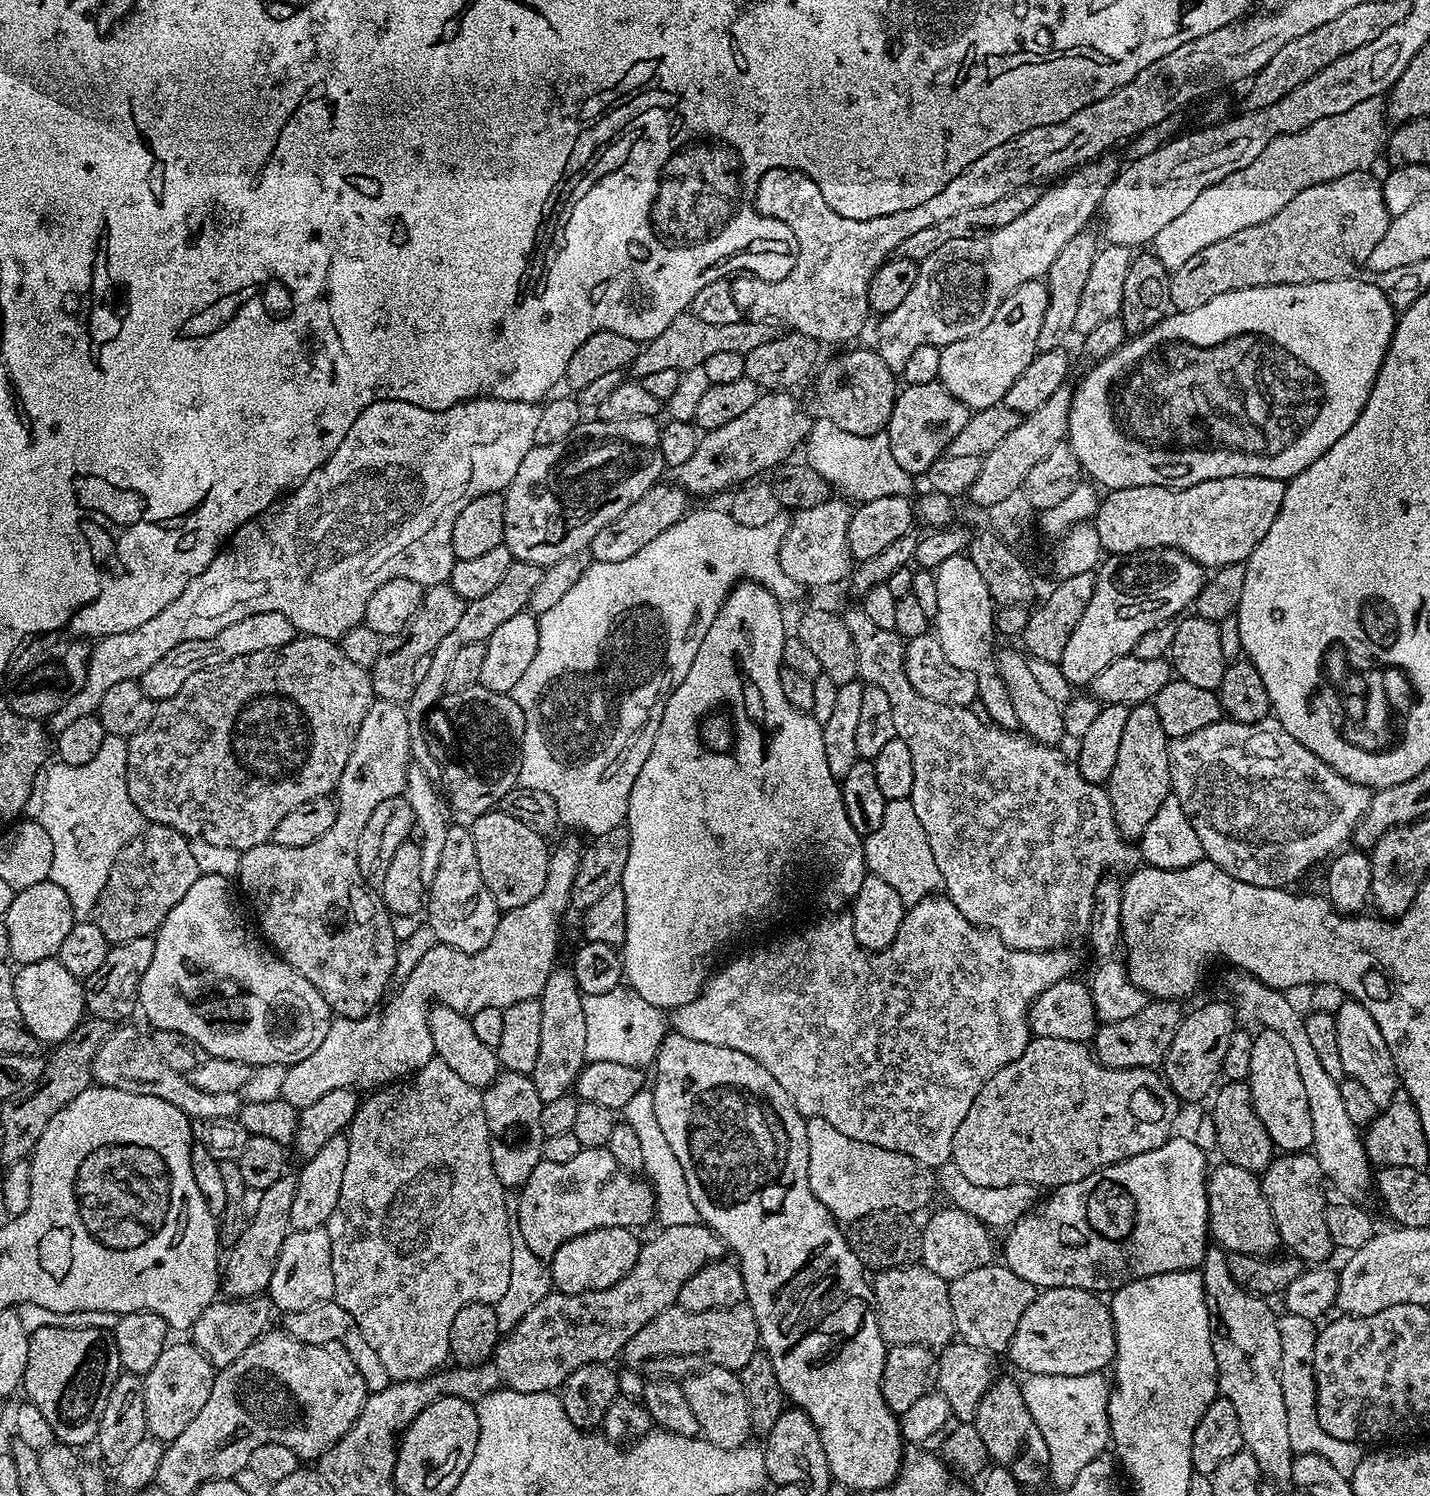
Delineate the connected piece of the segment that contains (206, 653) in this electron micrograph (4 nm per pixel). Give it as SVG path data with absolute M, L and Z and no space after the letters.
M267 612L266 614L250 614L250 618L242 618L242 622L234 622L226 626L226 630L218 630L210 638L182 642L182 646L174 646L170 654L162 654L146 674L139 678L139 684L146 694L157 702L178 694L178 689L190 674L198 674L198 670L206 670L210 666L222 666L222 662L230 662L233 658L242 658L246 654L258 654L258 650L278 650L278 646L286 646L297 639L298 631L286 614Z

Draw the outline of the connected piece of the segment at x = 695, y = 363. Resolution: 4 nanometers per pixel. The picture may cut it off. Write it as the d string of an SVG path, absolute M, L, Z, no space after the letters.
M684 312L662 334L647 341L641 347L638 358L634 358L630 372L637 381L642 382L646 374L654 374L661 370L678 370L680 373L704 365L706 358L725 350L734 354L747 356L750 350L755 350L766 338L766 332L760 329L759 319L741 318L738 322L726 322L726 326L714 326L714 322L702 322L702 318Z

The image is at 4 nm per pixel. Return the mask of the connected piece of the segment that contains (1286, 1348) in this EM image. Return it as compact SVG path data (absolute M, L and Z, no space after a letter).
M1281 1315L1277 1319L1278 1334L1280 1335L1280 1386L1284 1395L1286 1422L1290 1434L1290 1446L1296 1454L1318 1454L1329 1460L1339 1472L1347 1473L1355 1468L1362 1452L1357 1445L1342 1442L1326 1430L1316 1417L1316 1383L1312 1359L1314 1358L1314 1342L1316 1341L1317 1325L1301 1316Z

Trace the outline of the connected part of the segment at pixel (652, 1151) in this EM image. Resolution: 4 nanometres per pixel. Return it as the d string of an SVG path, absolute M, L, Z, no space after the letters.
M645 1090L634 1094L630 1102L622 1109L623 1123L629 1124L638 1134L640 1145L642 1145L642 1162L644 1163L643 1175L652 1185L652 1193L656 1195L655 1219L663 1227L690 1226L700 1223L700 1215L690 1202L690 1194L686 1186L686 1178L682 1174L682 1166L674 1150L670 1150L670 1142L666 1142L666 1134L662 1134L662 1126L658 1126L658 1114L654 1114L654 1098L651 1091Z

